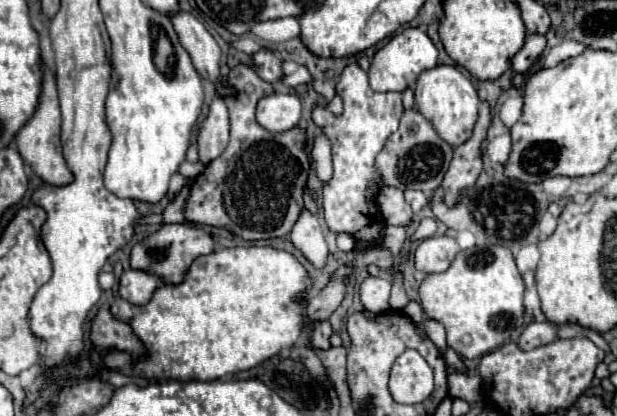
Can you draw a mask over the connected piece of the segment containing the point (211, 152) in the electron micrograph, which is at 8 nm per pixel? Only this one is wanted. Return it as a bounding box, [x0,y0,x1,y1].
[197,97,229,165]

